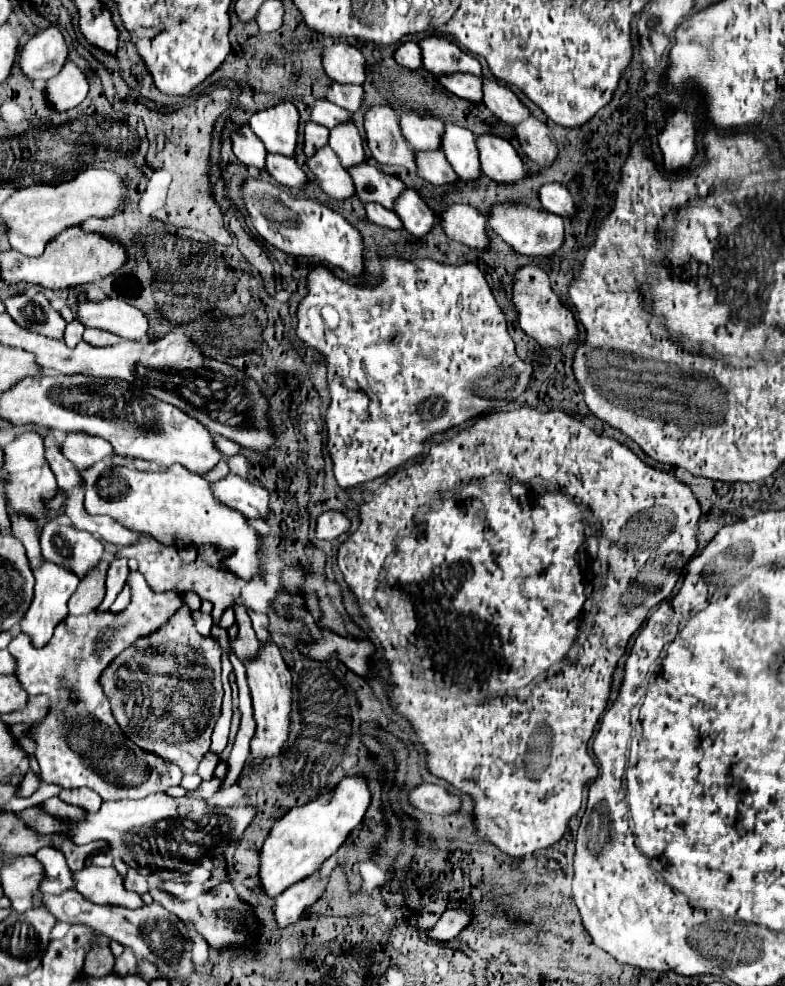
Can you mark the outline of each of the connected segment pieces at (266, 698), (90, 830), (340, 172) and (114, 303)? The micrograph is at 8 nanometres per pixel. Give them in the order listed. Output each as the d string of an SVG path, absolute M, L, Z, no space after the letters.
M263 643L253 659L243 661L247 669L247 681L253 697L253 719L255 735L251 741L251 759L261 761L275 757L283 751L289 735L289 713L291 713L291 673L275 643Z
M153 793L145 799L123 799L123 801L105 801L101 805L101 809L93 815L85 815L83 819L59 819L59 817L53 817L49 813L45 813L45 809L37 809L35 805L33 807L27 807L23 811L17 813L17 817L21 821L25 821L25 825L29 829L33 829L35 833L39 835L49 835L49 833L61 833L65 837L69 837L75 845L85 845L85 843L91 843L91 841L107 841L111 851L117 853L121 859L125 859L127 865L133 865L133 857L131 857L131 851L125 847L125 839L131 837L131 831L137 833L145 827L151 827L153 823L161 821L163 819L191 819L191 821L201 821L203 815L207 815L211 811L211 807L207 807L205 801L201 799L195 799L195 797L169 797L165 793Z
M325 145L315 151L313 157L305 163L309 171L313 173L313 179L317 181L319 189L327 193L333 199L345 199L353 195L353 181L345 167L337 161L337 155Z
M105 297L101 301L79 301L75 313L75 319L85 327L103 329L123 339L147 337L149 325L145 315L137 307L117 297Z

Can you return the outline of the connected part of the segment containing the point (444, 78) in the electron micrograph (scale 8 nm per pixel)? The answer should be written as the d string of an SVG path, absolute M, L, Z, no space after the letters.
M449 73L449 75L435 75L435 79L439 81L439 85L461 97L461 99L467 99L467 101L473 101L473 103L481 103L481 77L475 77L475 75L469 75L469 73Z

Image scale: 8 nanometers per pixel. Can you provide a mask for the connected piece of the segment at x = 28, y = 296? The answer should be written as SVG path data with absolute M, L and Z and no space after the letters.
M19 293L5 299L5 309L17 325L33 333L63 339L65 319L51 309L49 301L41 293Z

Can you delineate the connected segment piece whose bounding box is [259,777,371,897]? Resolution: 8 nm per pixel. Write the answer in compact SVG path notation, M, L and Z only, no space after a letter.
M345 777L333 791L323 793L315 801L293 807L269 831L259 851L259 881L267 897L277 897L289 885L313 875L347 839L349 831L361 825L369 807L371 793L365 777Z

